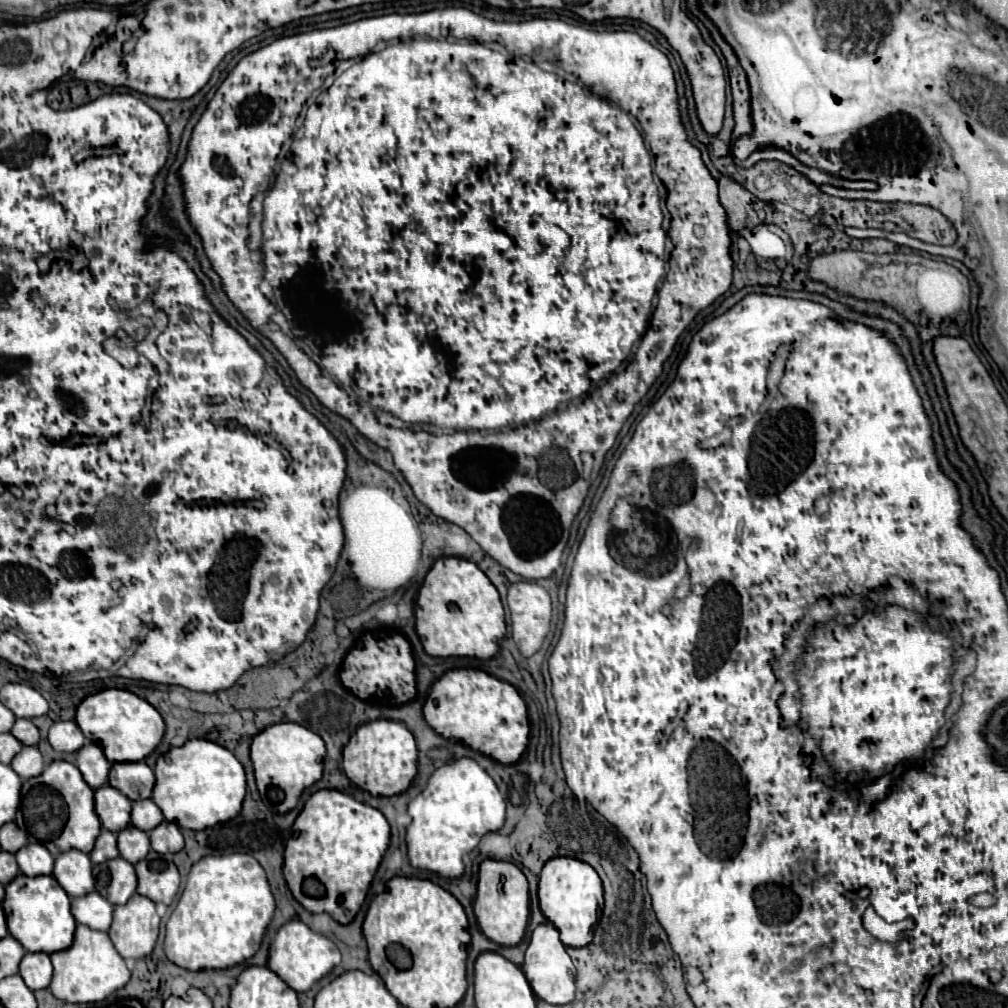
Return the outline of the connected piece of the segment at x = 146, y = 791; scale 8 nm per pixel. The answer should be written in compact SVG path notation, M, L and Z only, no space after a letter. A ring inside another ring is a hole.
M144 762L112 764L108 784L126 794L130 800L144 800L152 794L154 772Z

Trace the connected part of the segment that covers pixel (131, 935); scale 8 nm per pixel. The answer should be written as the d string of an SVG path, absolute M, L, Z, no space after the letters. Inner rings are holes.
M134 894L130 902L114 908L114 922L108 930L114 948L122 958L144 958L154 950L160 916L146 896Z

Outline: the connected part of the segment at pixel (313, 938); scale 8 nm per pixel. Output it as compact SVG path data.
M298 918L286 922L276 932L276 936L270 944L270 952L268 952L270 970L274 970L296 992L310 990L312 984L318 982L322 976L326 976L338 962L340 962L340 950L336 948L336 944L330 938L326 938L318 932L312 932Z

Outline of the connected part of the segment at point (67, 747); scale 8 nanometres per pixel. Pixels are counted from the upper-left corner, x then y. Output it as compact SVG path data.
M74 720L56 722L54 726L50 726L48 740L50 740L52 748L60 750L60 752L78 752L86 744L86 736L82 734L82 730L78 728L78 724Z

